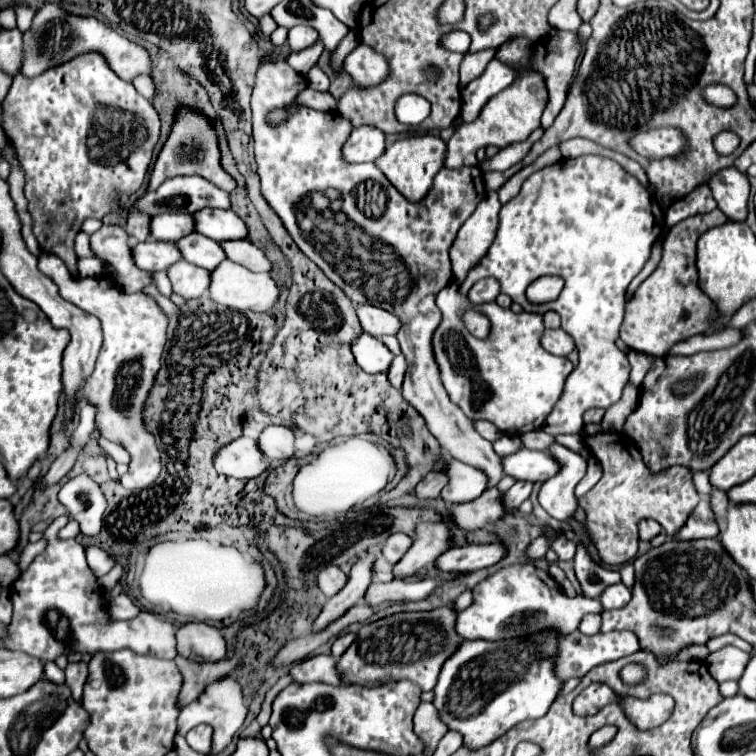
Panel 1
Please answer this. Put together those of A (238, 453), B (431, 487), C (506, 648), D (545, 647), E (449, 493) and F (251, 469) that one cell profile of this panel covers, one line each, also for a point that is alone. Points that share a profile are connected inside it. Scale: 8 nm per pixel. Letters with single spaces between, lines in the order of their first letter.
A F
B
C D
E

